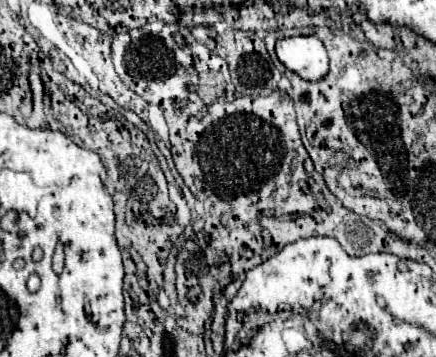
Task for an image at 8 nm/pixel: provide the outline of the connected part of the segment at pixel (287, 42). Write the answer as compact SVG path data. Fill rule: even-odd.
M315 35L283 37L275 45L279 61L307 81L317 81L325 77L329 69L327 51L321 39Z

